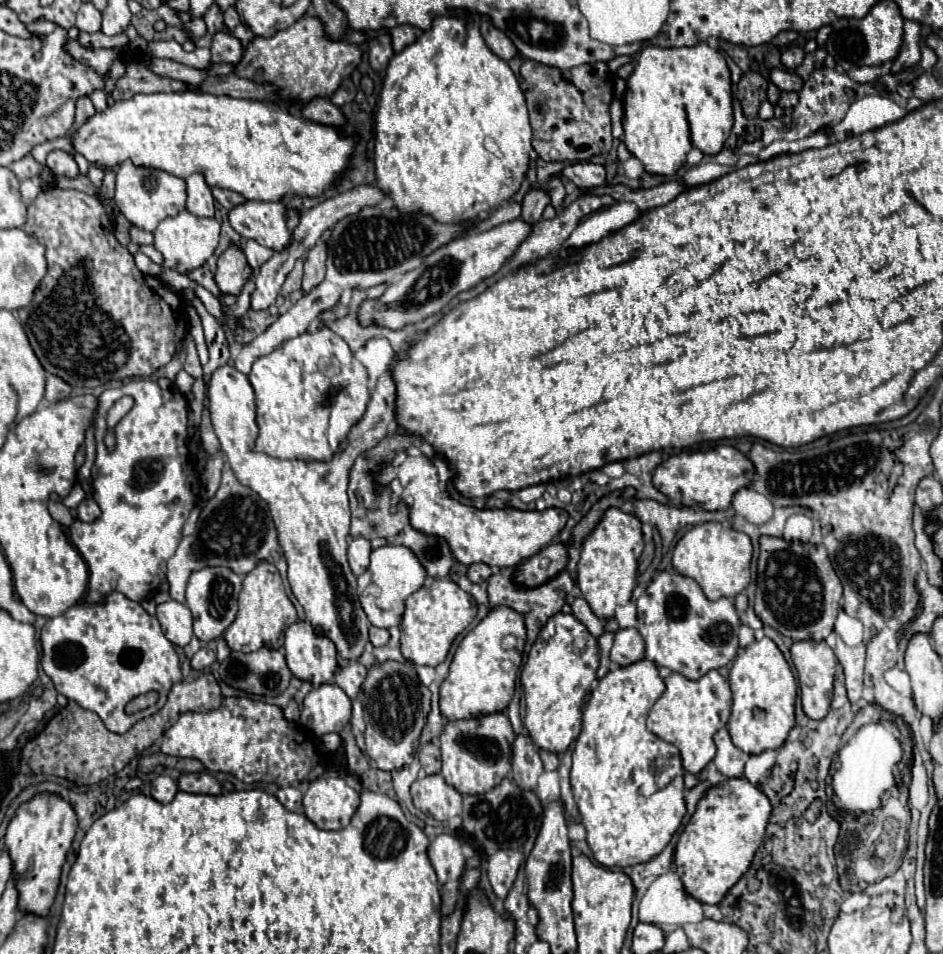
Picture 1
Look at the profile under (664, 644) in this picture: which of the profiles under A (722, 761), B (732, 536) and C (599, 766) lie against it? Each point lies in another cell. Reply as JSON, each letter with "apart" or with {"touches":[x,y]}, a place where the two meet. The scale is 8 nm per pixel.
{"A":"apart","B":{"touches":[701,588]},"C":{"touches":[652,660]}}

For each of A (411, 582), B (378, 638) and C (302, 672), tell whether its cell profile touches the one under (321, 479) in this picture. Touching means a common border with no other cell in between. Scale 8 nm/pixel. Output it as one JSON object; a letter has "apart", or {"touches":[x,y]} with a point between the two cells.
{"A":{"touches":[363,610]},"B":{"touches":[367,633]},"C":{"touches":[324,634]}}

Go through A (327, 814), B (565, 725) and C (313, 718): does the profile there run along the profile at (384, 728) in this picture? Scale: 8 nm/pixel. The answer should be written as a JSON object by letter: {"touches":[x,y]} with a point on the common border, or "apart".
{"A":"apart","B":"apart","C":{"touches":[350,713]}}

